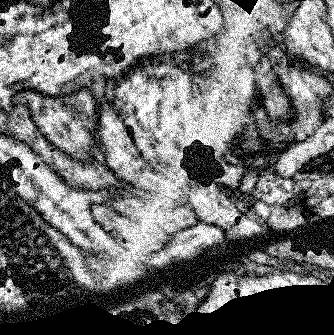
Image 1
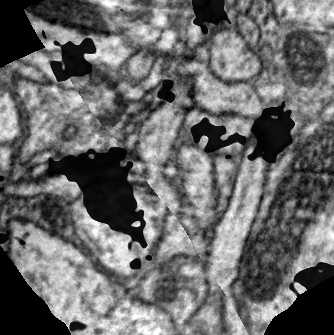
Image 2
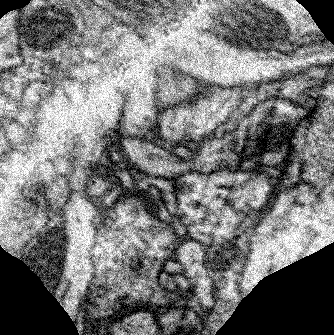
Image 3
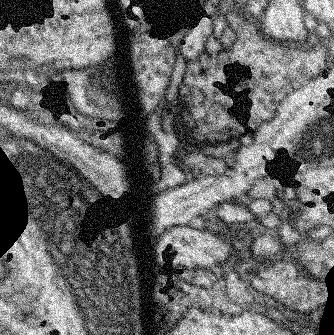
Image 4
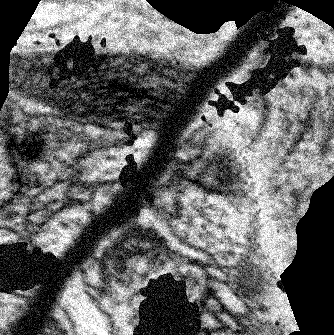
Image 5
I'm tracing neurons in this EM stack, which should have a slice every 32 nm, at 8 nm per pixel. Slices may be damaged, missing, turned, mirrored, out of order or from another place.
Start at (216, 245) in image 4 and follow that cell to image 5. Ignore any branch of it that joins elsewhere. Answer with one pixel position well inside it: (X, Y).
(59, 243)

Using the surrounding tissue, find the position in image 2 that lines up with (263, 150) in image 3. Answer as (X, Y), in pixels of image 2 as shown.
(160, 277)

